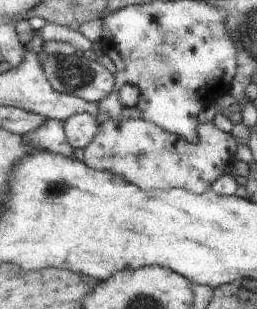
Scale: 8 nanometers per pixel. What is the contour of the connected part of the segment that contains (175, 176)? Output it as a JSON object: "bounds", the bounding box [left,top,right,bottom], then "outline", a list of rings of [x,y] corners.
{"bounds":[82,119,238,194],"outline":[[[145,119],[106,120],[99,124],[93,141],[84,148],[82,161],[95,170],[112,172],[114,175],[122,176],[126,181],[143,190],[184,188],[195,194],[203,194],[224,173],[224,169],[226,169],[228,161],[234,157],[238,145],[236,145],[232,134],[220,130],[213,121],[199,123],[197,130],[198,139],[192,141],[183,138],[176,132],[158,127],[158,124]]]}

